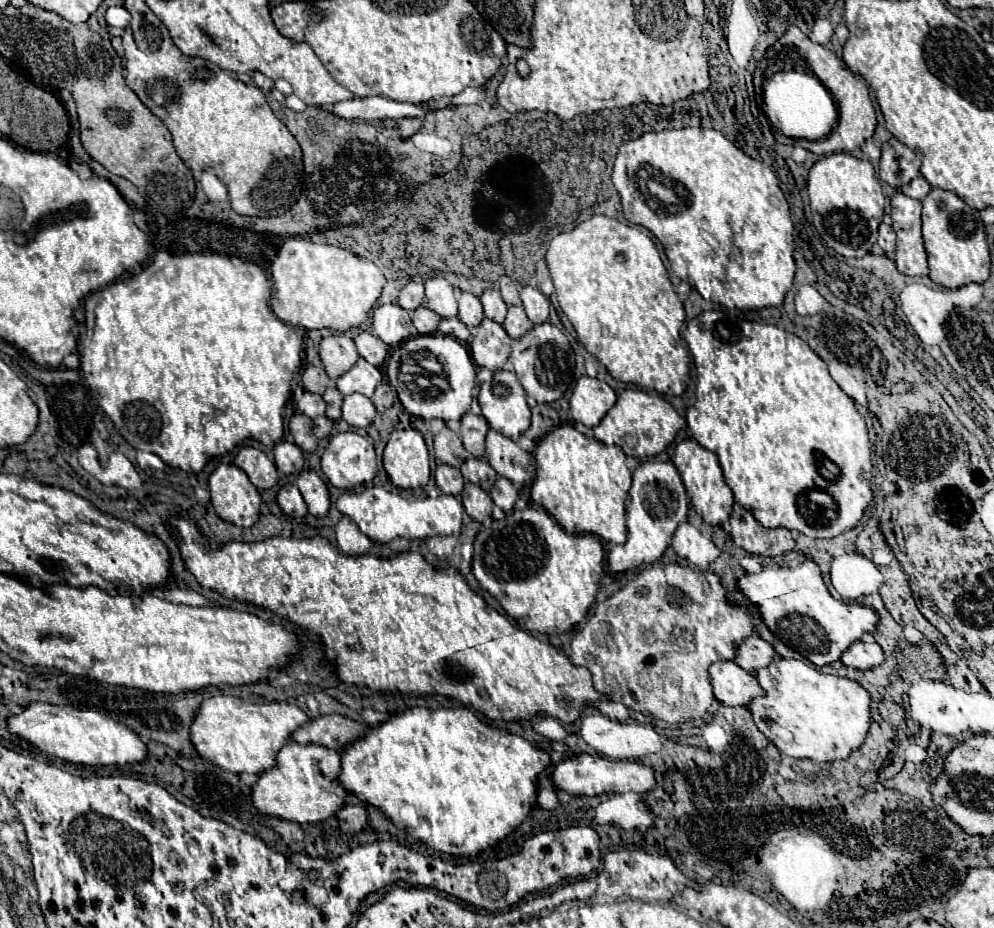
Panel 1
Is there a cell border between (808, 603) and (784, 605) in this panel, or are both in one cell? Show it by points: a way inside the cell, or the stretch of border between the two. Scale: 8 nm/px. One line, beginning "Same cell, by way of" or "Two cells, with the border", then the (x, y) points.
Same cell, by way of (797, 599)

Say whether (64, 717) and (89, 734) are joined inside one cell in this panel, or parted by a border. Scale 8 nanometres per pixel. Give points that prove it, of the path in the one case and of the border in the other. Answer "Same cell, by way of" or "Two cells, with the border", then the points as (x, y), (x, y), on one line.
Same cell, by way of (77, 730)

